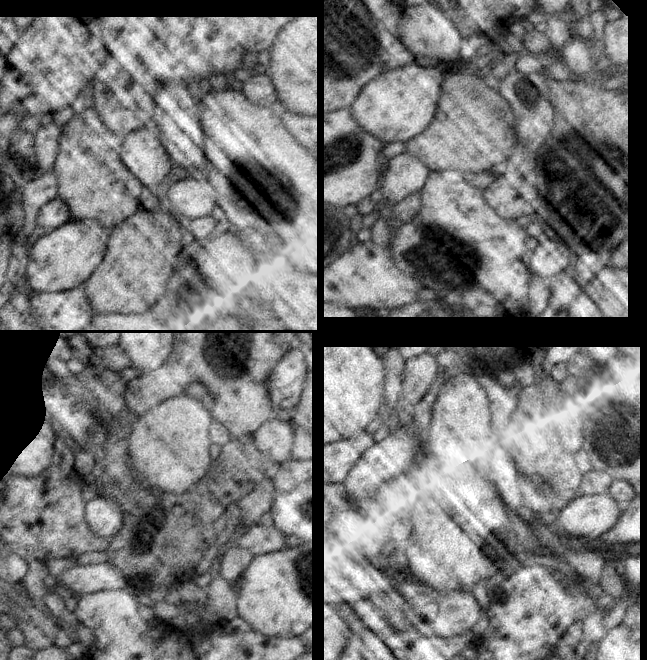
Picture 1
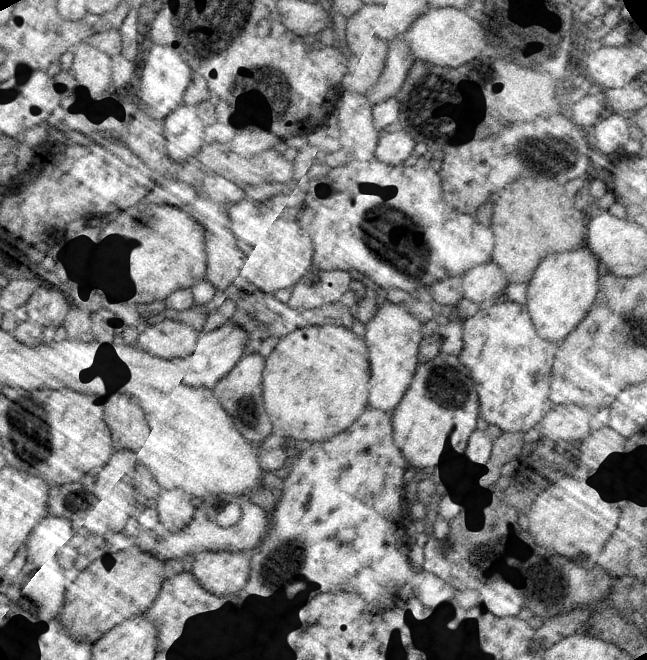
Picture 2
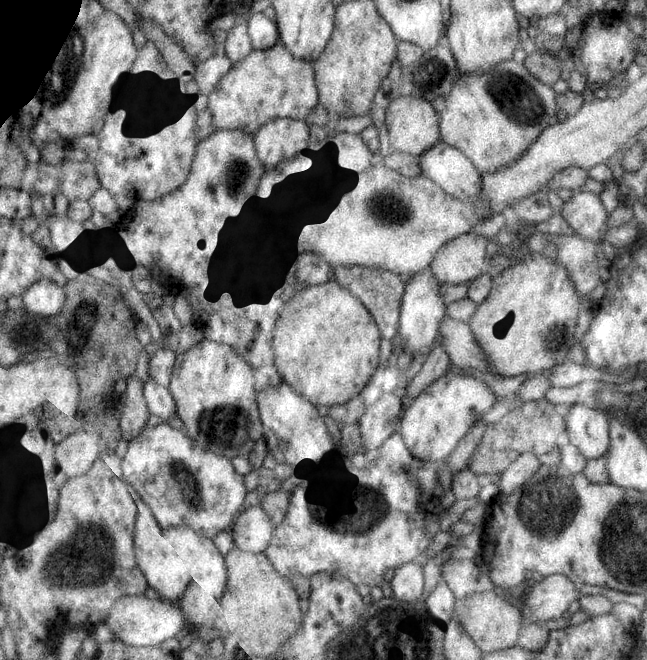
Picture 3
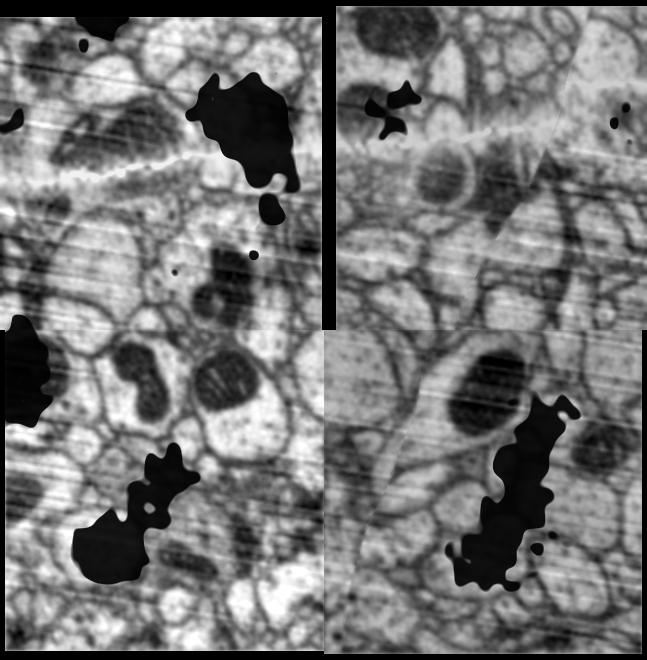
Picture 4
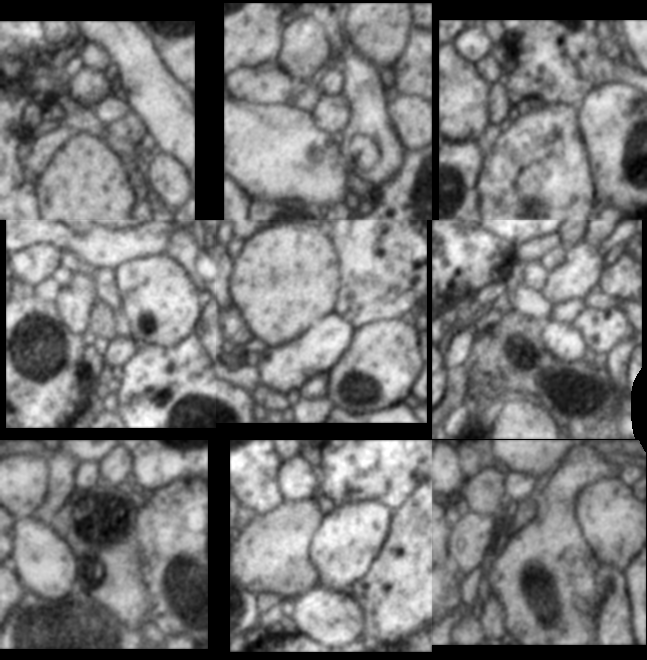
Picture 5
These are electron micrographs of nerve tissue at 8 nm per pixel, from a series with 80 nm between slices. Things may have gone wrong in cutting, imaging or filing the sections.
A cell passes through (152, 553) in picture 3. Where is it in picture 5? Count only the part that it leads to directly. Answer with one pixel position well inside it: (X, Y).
(348, 540)

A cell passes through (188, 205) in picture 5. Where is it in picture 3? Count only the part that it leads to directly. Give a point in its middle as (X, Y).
(421, 307)

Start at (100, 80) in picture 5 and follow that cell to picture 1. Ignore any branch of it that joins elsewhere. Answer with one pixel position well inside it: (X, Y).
(426, 654)

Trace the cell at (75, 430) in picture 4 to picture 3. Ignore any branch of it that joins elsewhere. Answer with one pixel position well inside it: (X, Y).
(75, 455)

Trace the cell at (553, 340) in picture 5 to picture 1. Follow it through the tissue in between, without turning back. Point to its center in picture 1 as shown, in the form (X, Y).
(104, 515)

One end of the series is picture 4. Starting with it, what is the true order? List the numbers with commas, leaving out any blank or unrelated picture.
4, 1, 3, 2, 5

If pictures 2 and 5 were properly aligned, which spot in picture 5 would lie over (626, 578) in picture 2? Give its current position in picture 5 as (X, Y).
(613, 454)

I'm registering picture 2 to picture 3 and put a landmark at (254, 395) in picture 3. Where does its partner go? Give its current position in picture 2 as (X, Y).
(404, 388)

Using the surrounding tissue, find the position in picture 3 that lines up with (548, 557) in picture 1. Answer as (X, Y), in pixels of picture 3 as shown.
(596, 374)

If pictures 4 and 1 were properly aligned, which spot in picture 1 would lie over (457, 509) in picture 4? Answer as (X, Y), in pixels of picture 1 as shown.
(146, 146)

